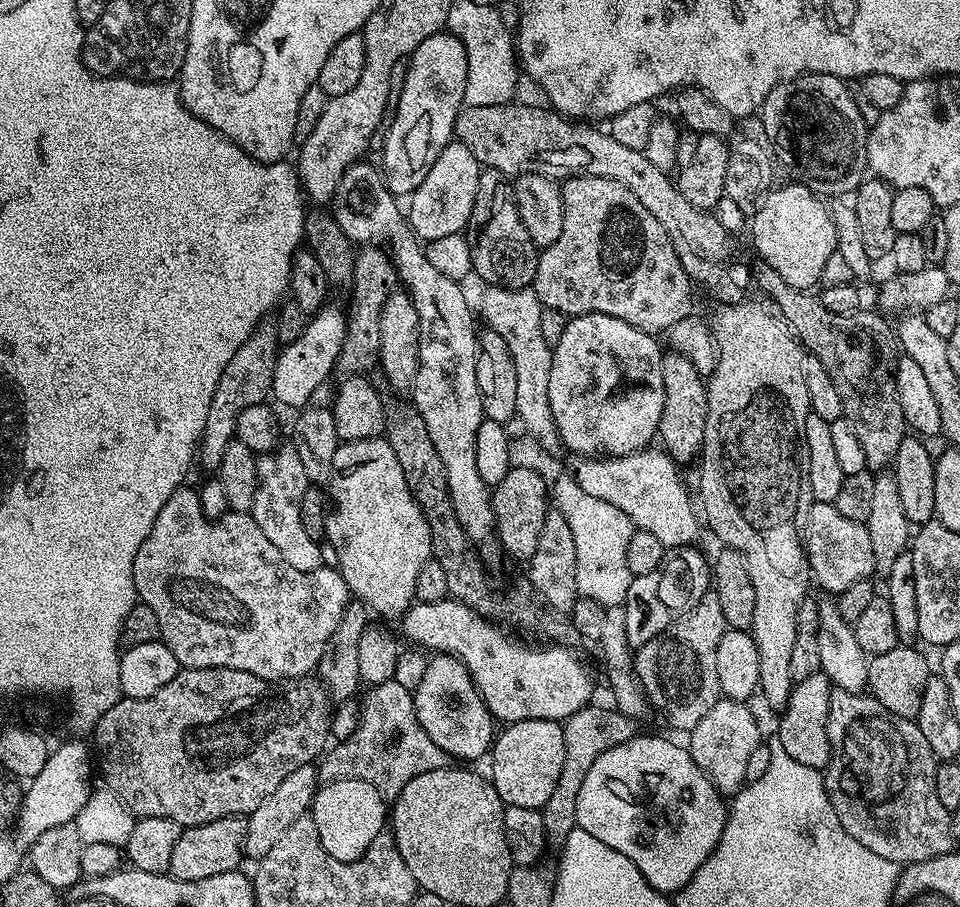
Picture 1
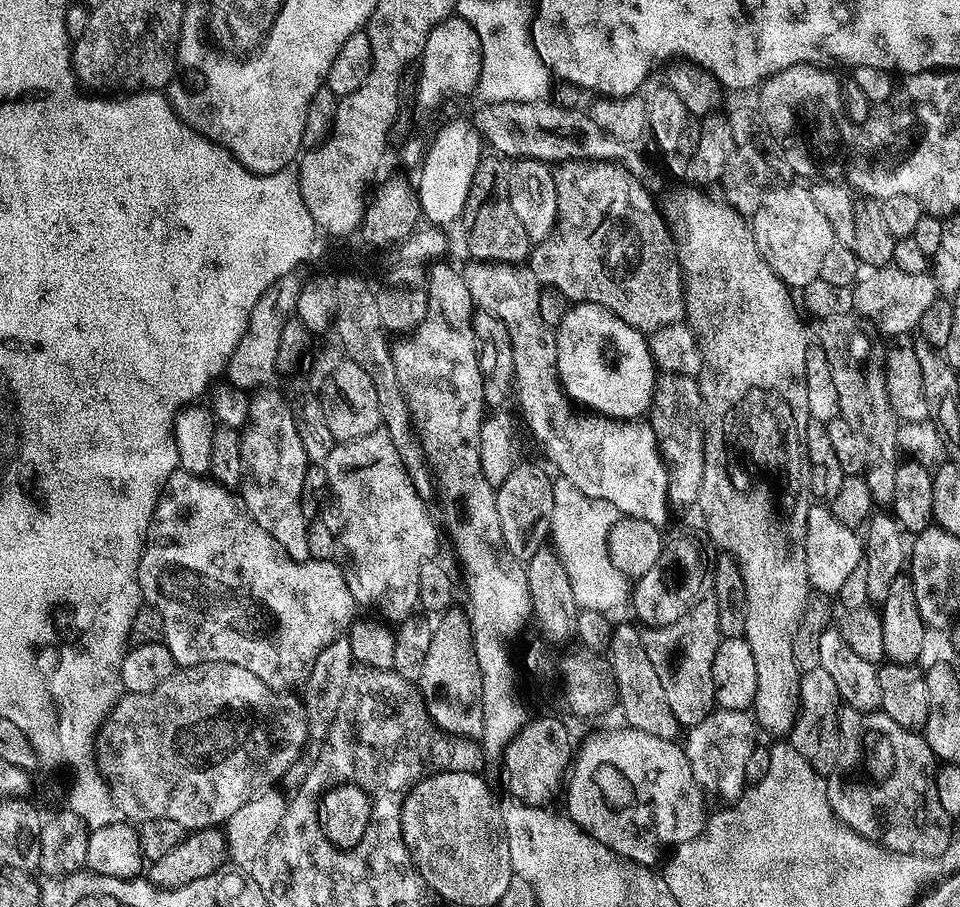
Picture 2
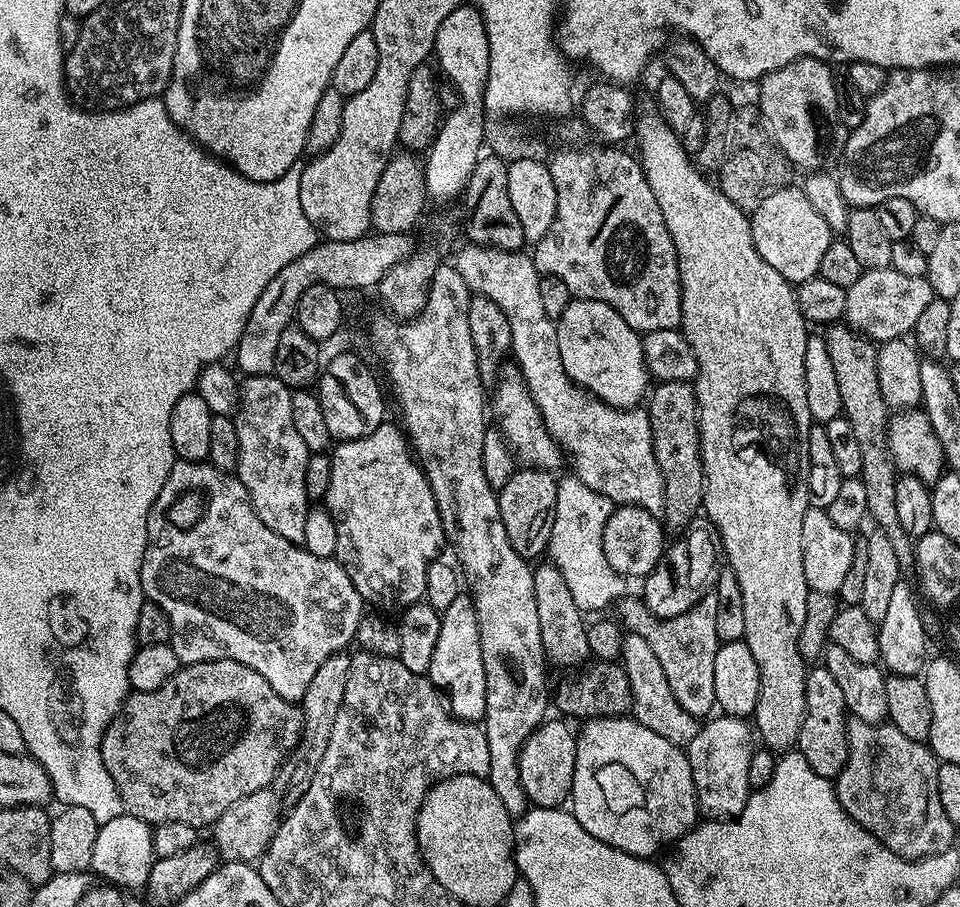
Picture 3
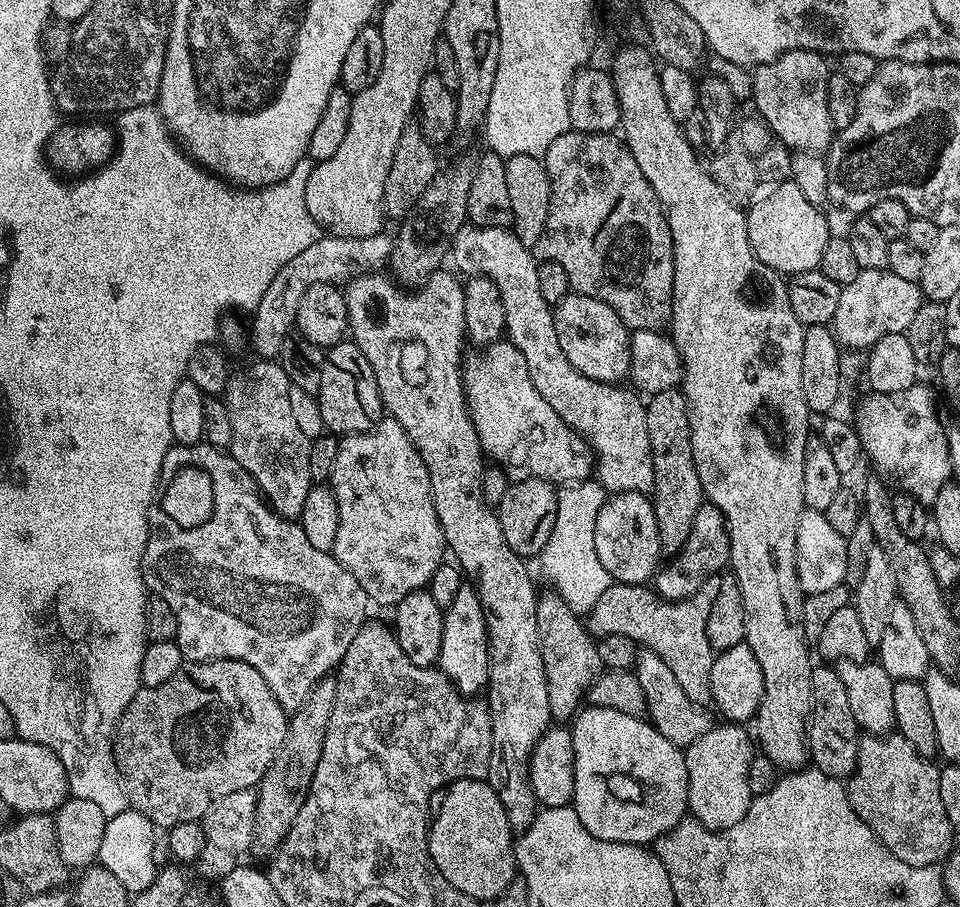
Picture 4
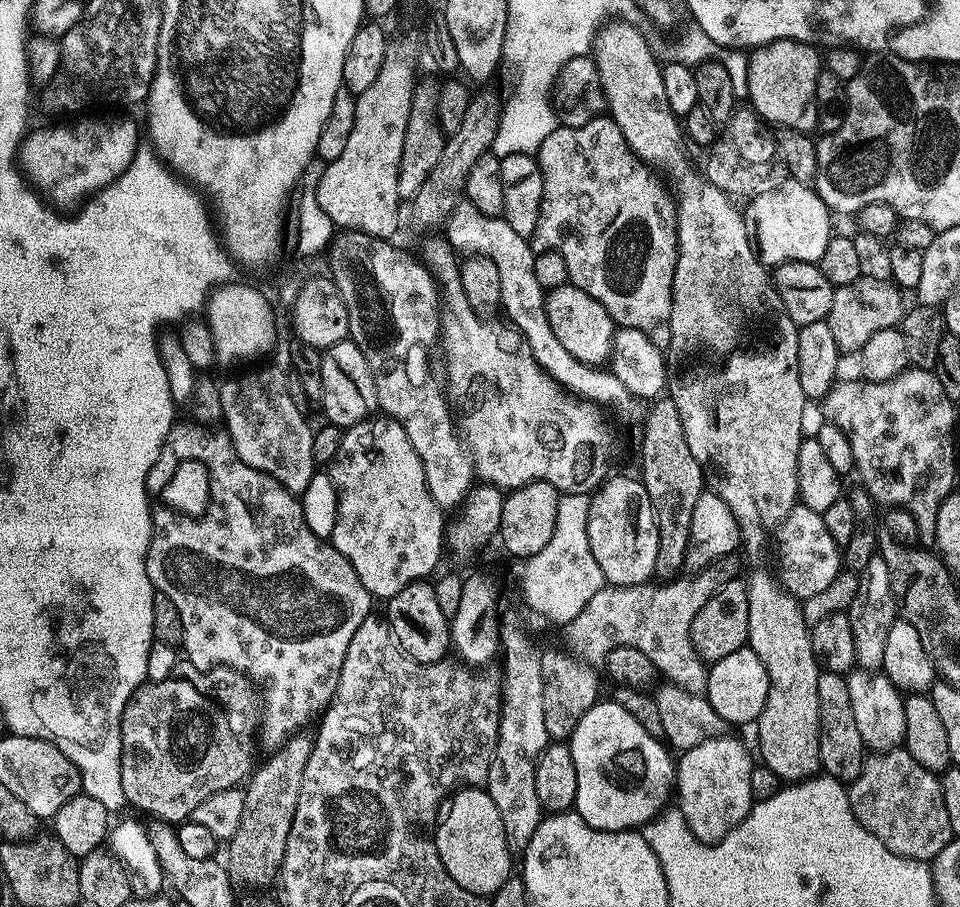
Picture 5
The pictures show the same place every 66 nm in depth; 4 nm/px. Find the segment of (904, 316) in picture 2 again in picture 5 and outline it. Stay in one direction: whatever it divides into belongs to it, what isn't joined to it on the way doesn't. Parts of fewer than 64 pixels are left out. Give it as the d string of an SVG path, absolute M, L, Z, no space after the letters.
M863 277L846 286L836 289L834 306L830 306L827 321L834 333L834 342L838 342L841 353L859 353L860 349L874 338L880 330L897 327L906 313L905 293L892 280Z

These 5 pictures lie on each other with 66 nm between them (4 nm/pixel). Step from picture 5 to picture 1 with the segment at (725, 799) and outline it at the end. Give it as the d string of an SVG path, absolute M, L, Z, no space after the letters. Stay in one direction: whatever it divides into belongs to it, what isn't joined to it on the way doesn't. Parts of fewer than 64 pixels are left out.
M717 700L710 710L706 710L706 718L690 729L689 736L692 737L686 740L686 747L694 762L721 794L735 794L744 787L746 762L762 743L760 724L748 707L747 703L738 700Z

